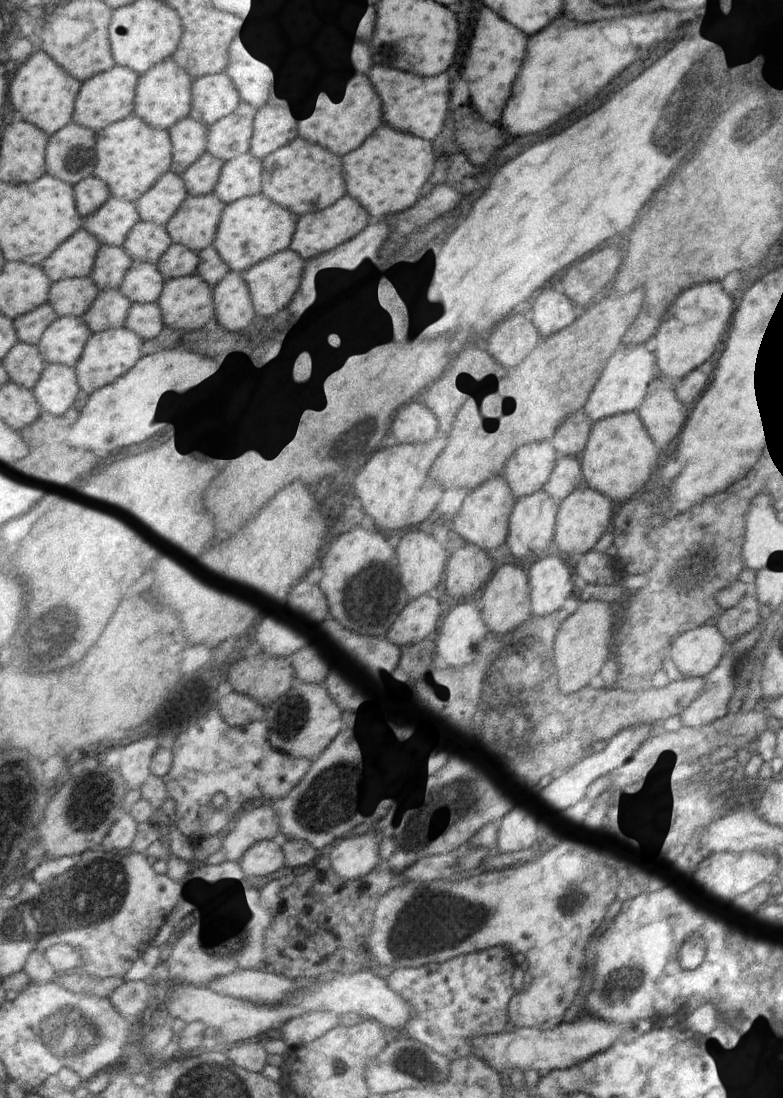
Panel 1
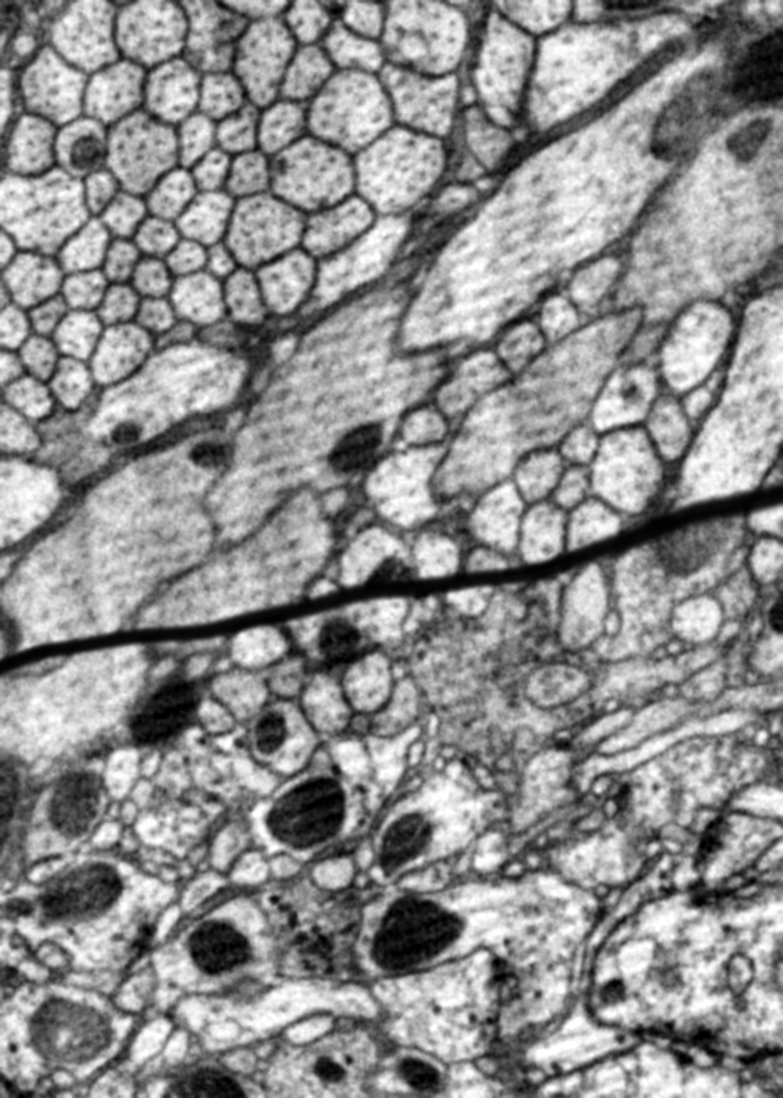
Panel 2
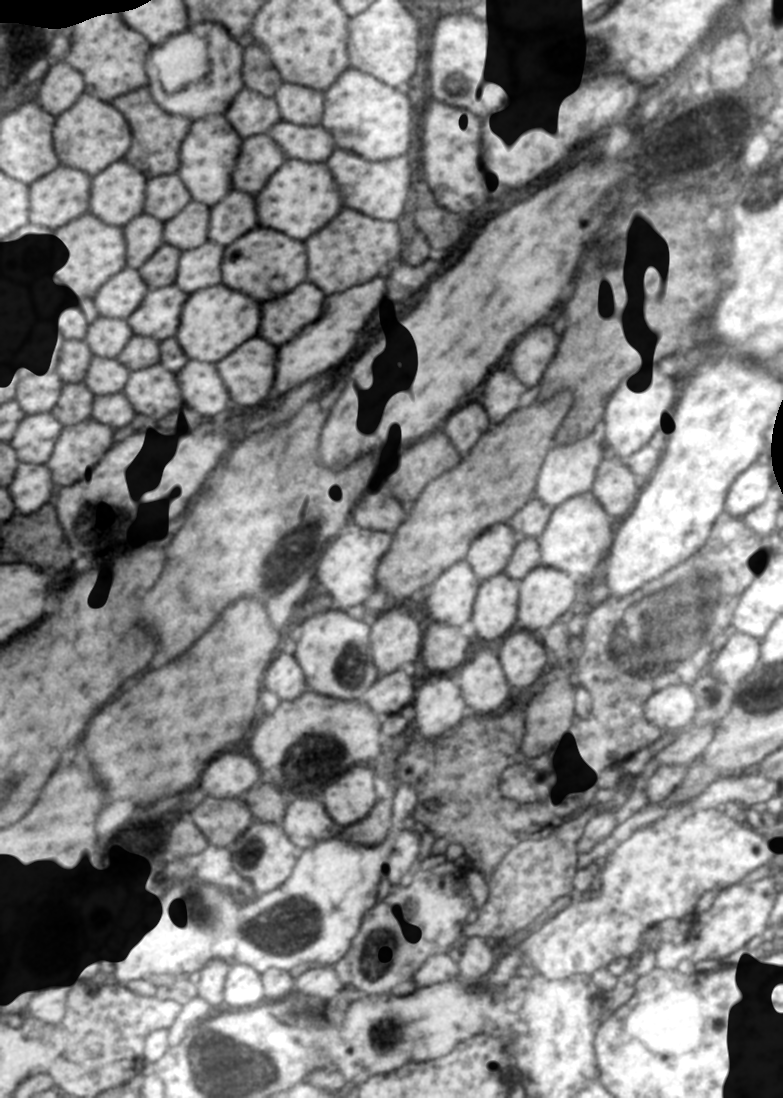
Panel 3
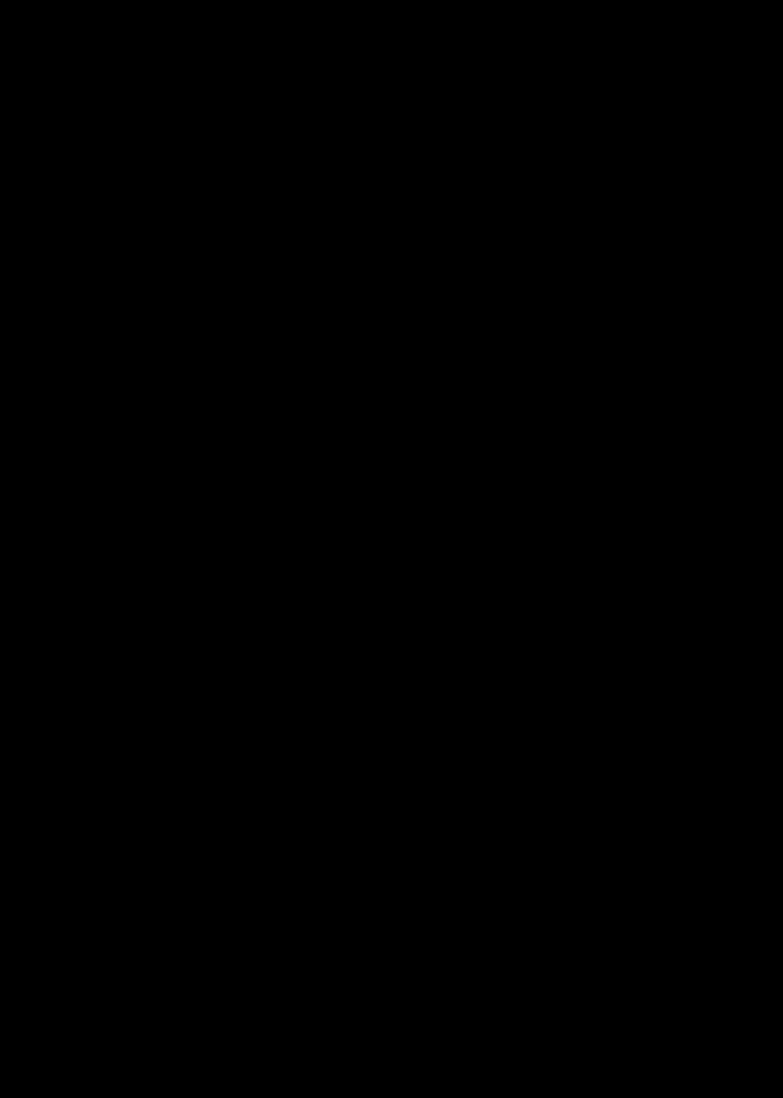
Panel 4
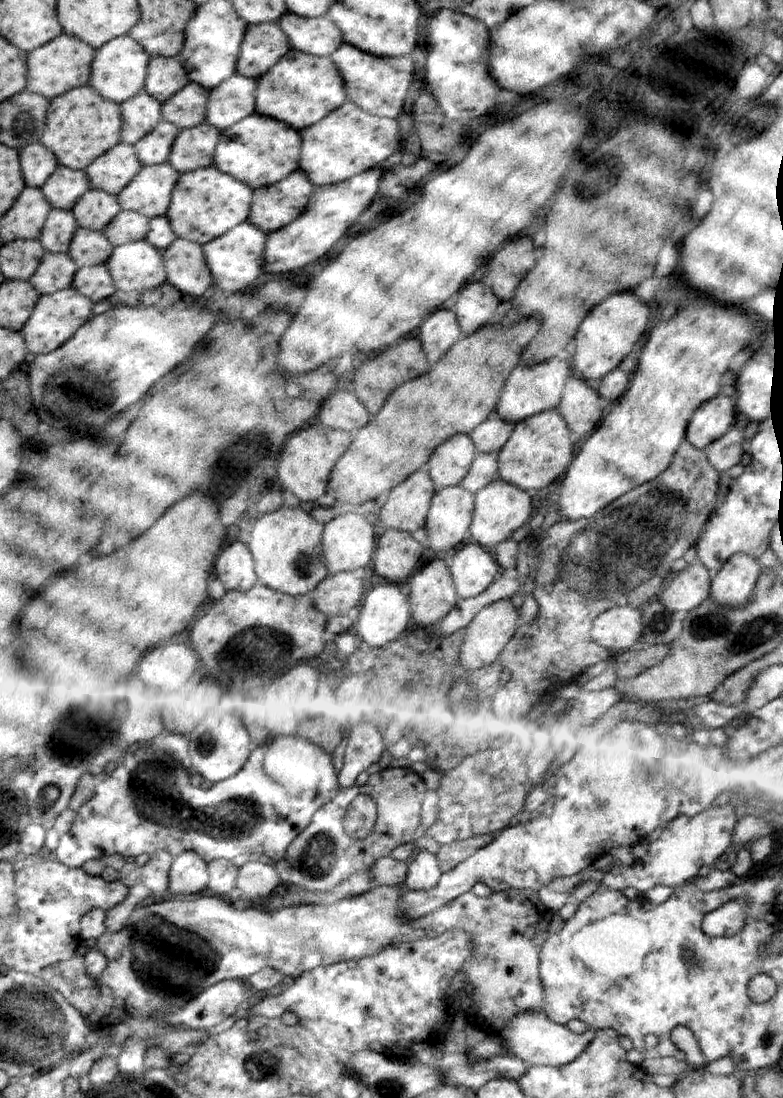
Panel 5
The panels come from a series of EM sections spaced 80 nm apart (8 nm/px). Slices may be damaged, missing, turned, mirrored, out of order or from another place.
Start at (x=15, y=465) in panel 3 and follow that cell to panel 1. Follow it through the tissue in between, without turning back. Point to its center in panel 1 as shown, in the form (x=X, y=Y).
(x=26, y=364)

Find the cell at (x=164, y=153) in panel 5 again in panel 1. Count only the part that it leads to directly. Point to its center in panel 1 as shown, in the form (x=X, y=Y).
(x=202, y=178)

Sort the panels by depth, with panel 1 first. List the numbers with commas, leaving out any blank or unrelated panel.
1, 2, 3, 5

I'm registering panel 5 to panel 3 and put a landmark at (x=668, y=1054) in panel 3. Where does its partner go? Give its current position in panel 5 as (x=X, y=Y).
(x=609, y=978)

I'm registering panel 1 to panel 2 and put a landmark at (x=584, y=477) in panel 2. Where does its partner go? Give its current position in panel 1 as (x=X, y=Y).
(x=572, y=471)

